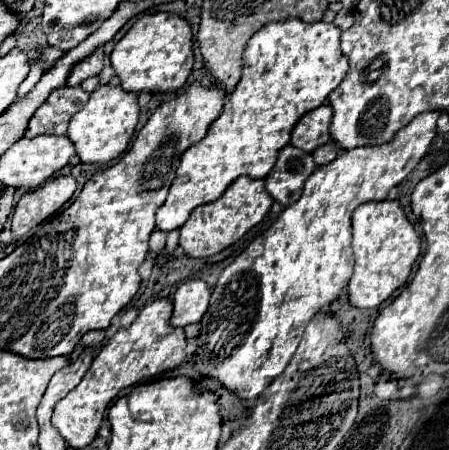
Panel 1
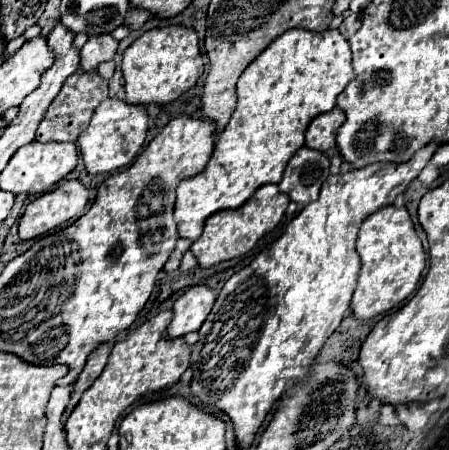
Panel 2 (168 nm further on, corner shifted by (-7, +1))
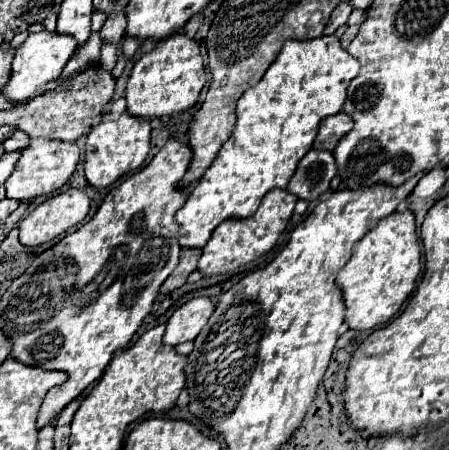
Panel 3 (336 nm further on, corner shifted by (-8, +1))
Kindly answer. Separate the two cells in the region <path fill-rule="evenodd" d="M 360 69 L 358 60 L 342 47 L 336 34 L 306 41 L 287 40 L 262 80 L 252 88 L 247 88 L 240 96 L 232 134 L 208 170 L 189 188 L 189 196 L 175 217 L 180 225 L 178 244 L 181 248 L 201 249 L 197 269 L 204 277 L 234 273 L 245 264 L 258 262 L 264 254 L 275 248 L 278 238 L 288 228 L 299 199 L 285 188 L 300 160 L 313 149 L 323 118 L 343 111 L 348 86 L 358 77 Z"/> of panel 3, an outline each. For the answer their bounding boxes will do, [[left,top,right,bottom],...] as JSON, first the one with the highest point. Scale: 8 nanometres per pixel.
[[175,34,360,248],[197,188,298,277]]

